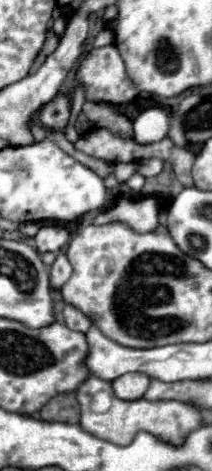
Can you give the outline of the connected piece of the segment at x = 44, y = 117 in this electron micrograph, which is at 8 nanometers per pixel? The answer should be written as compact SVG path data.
M56 97L52 99L40 113L38 113L38 121L48 125L50 129L62 129L68 123L70 117L70 97Z

